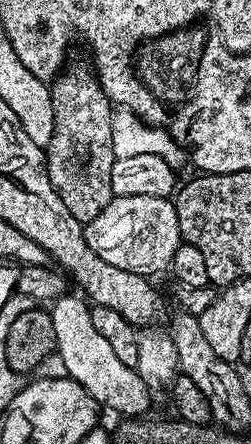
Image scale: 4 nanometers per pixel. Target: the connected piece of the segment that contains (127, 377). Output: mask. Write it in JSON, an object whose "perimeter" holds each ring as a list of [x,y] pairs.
{"perimeter":[[[64,293],[49,306],[55,348],[65,362],[67,377],[81,384],[81,388],[85,388],[85,392],[89,392],[89,396],[93,396],[100,407],[108,406],[109,409],[123,414],[119,416],[126,416],[131,420],[146,415],[143,413],[151,406],[152,391],[147,389],[135,367],[121,364],[121,359],[113,353],[113,347],[104,340],[101,332],[97,332],[88,299],[78,293],[71,293]]]}

